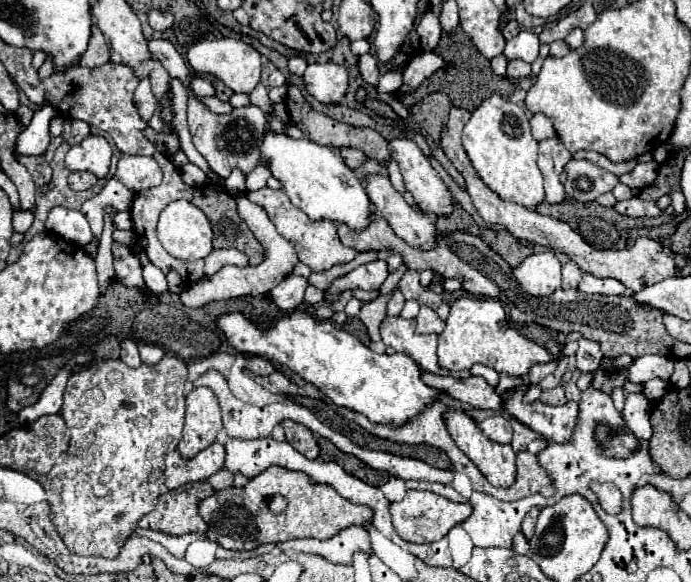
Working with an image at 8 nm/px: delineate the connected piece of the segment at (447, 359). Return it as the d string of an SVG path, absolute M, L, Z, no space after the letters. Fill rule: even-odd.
M461 297L451 305L445 331L439 335L439 365L449 371L471 369L475 363L493 367L497 373L507 373L511 377L523 377L535 363L551 361L551 355L537 343L519 335L507 325L507 315L499 301Z

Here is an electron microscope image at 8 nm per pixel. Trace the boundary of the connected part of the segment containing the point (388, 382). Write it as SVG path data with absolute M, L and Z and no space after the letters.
M303 311L285 315L267 329L259 329L241 313L229 313L219 317L219 329L237 351L279 361L301 379L315 385L335 405L363 413L373 423L389 427L407 425L423 409L439 401L443 393L423 383L421 367L409 355L377 355L347 331L337 329L331 321L315 321Z

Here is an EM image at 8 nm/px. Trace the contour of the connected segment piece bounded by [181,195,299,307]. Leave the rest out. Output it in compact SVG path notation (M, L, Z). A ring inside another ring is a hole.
M235 195L237 199L237 209L241 219L247 223L247 227L253 231L255 239L265 247L265 261L257 267L223 267L219 273L215 273L213 277L203 277L197 283L189 285L183 289L181 293L181 301L185 307L203 307L211 301L223 301L223 299L233 299L233 297L243 297L243 295L265 295L269 293L275 285L279 285L287 275L291 275L297 259L297 253L293 249L293 245L289 241L285 241L275 225L271 223L269 215L265 213L265 209L261 209L259 205L255 205L253 201L249 201L245 195Z

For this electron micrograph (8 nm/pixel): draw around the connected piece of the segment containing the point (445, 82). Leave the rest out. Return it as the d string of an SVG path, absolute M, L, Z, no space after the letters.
M457 27L457 31L453 35L443 35L439 45L437 45L437 51L435 51L447 65L451 67L445 67L445 69L439 69L437 73L433 73L413 95L419 99L419 97L427 97L429 93L445 93L451 103L455 107L463 107L467 111L471 109L477 109L477 105L481 105L481 101L485 101L487 97L491 97L493 93L501 93L503 97L509 97L513 91L515 91L515 85L511 79L507 77L499 77L495 75L491 69L489 69L489 59L485 59L479 49L473 45L471 37L461 29Z

